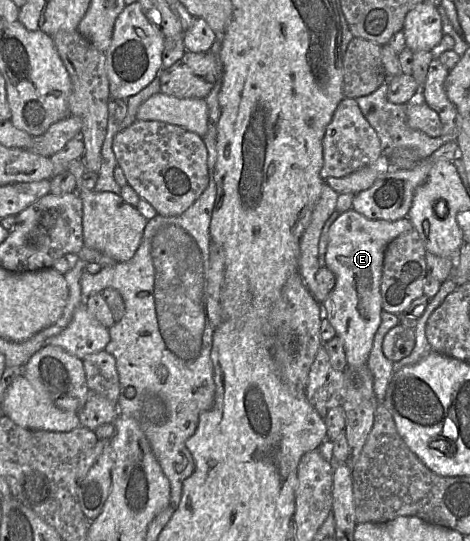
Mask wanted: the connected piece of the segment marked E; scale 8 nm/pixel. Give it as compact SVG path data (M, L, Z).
M352 208L341 213L329 229L325 266L333 273L335 285L322 305L324 317L343 342L349 367L367 364L381 323L380 285L385 250L393 239L412 229L407 217L396 221L369 220Z

